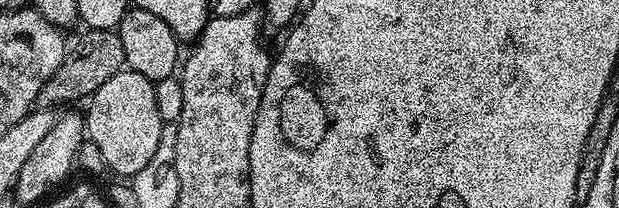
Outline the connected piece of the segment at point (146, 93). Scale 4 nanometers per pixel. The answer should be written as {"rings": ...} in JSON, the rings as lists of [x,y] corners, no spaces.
{"rings":[[[122,70],[99,86],[88,98],[87,105],[89,105],[89,109],[84,109],[83,112],[85,134],[99,149],[104,167],[108,171],[118,172],[125,178],[131,178],[135,174],[139,174],[139,170],[143,170],[143,166],[147,166],[147,162],[151,162],[151,157],[155,155],[155,150],[159,147],[159,138],[163,127],[163,121],[159,114],[156,83],[143,78],[143,74],[138,72]]]}

